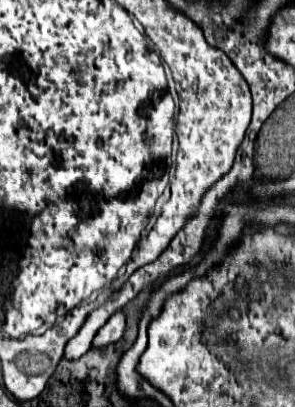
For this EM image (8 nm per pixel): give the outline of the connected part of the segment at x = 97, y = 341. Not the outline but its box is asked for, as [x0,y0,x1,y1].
[93,309,127,347]

